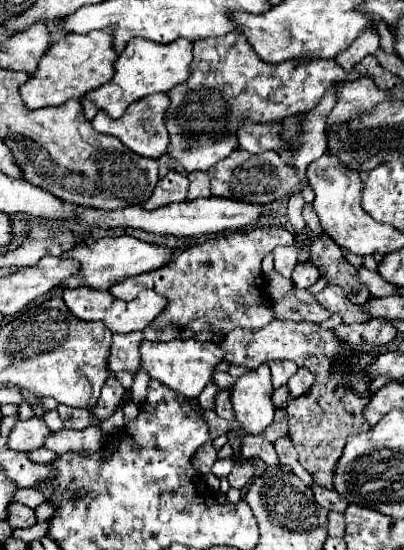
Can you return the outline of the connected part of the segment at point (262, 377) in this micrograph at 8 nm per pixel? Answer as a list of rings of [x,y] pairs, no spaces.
[[[268,363],[260,365],[252,373],[242,375],[234,383],[232,409],[236,413],[236,421],[246,433],[258,435],[272,423],[274,405],[270,397],[272,397],[272,381]]]

